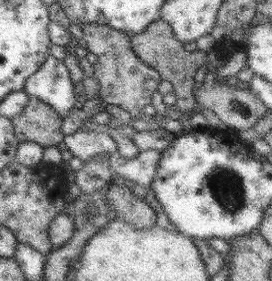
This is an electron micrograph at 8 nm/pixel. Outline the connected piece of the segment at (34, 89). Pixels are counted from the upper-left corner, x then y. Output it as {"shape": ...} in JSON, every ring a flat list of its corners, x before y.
{"shape":[[49,54,43,65,26,79,23,90,30,98,38,97,50,105,64,118,74,109,78,99,75,86,63,61]]}

